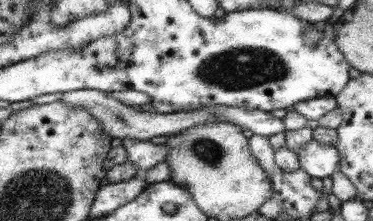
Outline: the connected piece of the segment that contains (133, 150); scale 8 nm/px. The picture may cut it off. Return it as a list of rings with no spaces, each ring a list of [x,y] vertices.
[[[123,139],[123,146],[132,163],[140,170],[148,170],[168,157],[170,148],[166,144],[156,144],[150,140]]]

